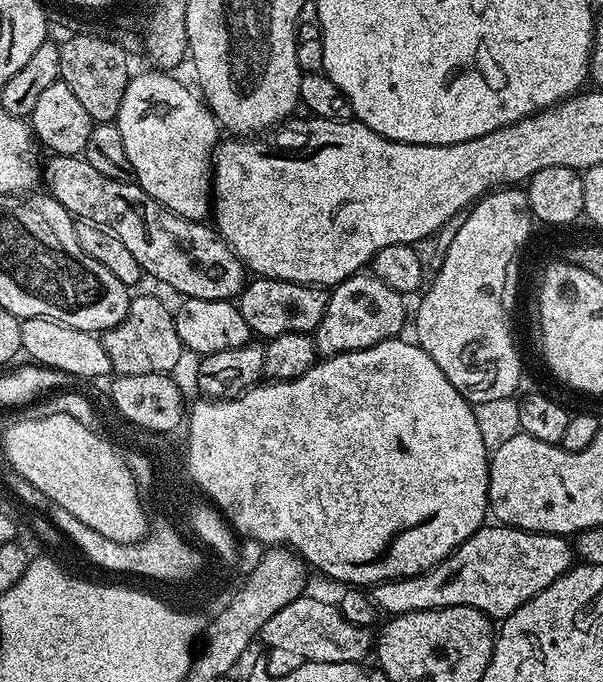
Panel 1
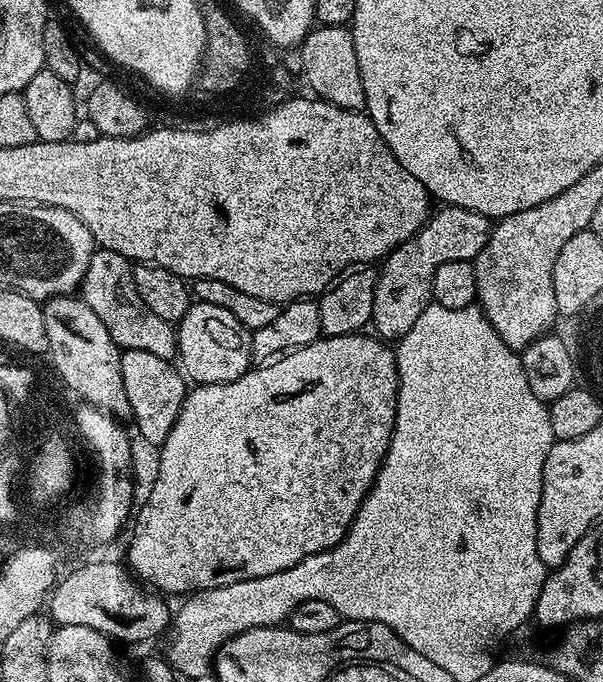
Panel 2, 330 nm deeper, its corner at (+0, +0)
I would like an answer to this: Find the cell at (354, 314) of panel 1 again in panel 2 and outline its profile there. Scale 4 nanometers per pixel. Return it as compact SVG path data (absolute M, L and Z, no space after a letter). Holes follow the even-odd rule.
M453 204L437 209L437 212L435 209L429 215L423 228L419 228L406 242L399 244L379 265L370 324L373 329L376 327L375 335L385 341L399 342L406 334L410 334L410 326L414 326L414 322L418 322L418 317L422 315L422 310L433 303L434 273L438 266L442 266L442 262L475 261L476 255L488 241L489 217Z

